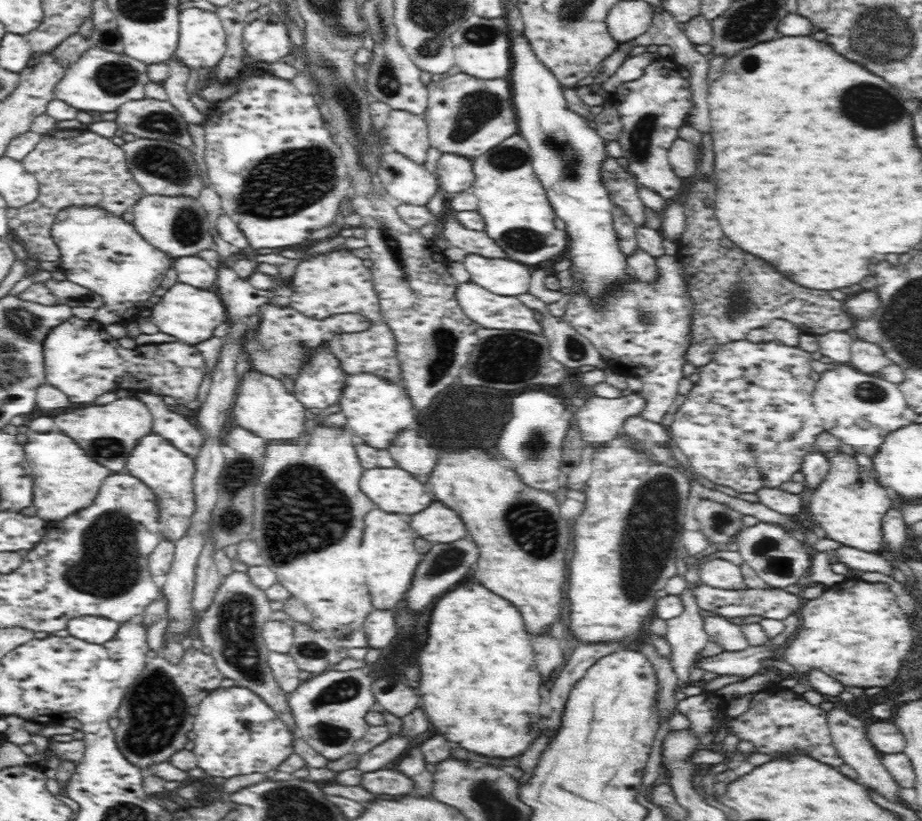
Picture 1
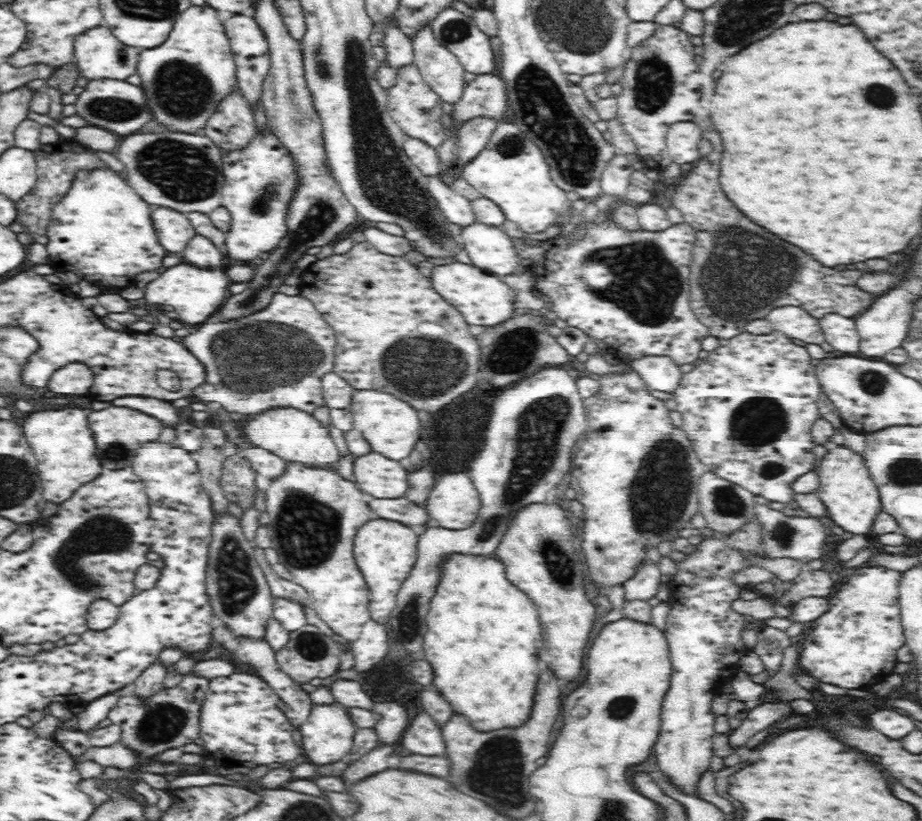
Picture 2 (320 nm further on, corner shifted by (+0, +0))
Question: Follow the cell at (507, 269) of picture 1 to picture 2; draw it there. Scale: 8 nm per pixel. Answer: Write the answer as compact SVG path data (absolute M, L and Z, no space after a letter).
M475 220L461 228L459 241L465 244L474 267L500 276L518 271L521 258L514 250L511 232L505 227Z

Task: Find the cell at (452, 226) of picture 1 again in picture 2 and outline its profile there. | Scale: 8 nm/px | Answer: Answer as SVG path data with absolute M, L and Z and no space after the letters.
M440 173L428 176L427 179L429 194L432 195L442 215L449 222L466 227L475 221L471 201L442 181Z

